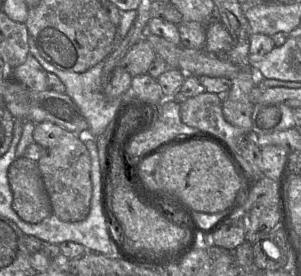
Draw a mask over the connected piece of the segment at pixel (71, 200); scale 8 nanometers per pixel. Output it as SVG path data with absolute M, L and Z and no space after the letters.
M49 121L35 124L34 142L47 149L47 154L37 161L45 189L49 195L53 213L65 222L79 222L87 218L92 198L91 158L89 151L78 135Z

